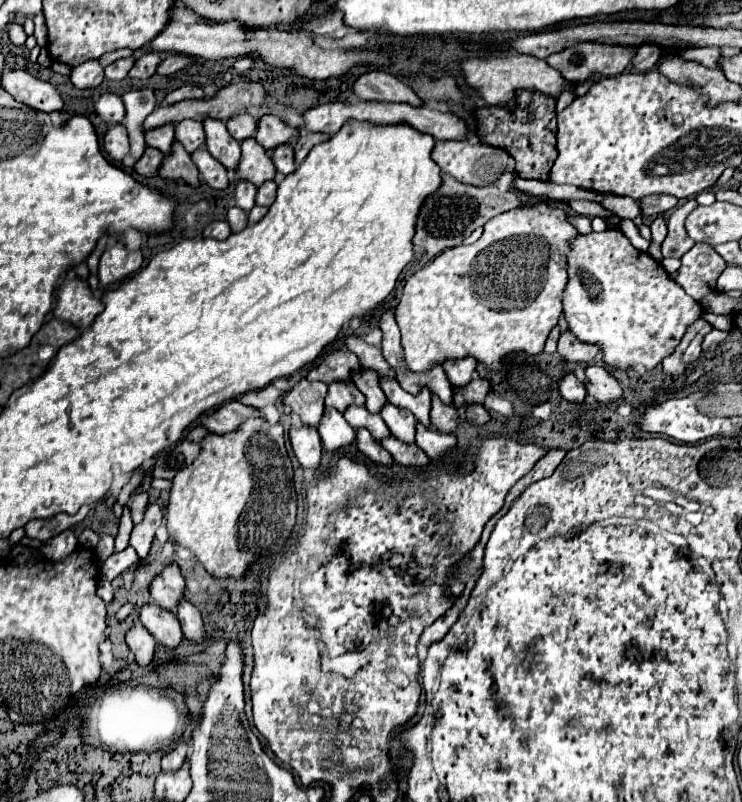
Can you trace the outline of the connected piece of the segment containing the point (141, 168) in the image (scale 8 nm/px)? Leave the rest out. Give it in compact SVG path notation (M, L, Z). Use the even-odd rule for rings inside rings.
M145 147L141 159L135 163L135 171L139 175L145 175L145 177L151 177L157 173L159 165L161 165L161 159L163 159L163 153L155 147Z

